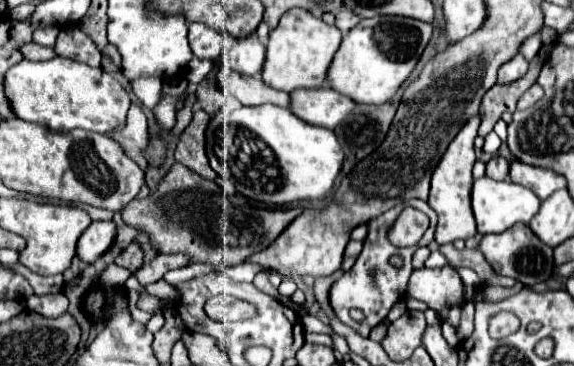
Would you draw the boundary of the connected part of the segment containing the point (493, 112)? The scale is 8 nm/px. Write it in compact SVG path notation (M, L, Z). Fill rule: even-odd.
M533 58L531 64L529 64L529 72L507 84L507 86L499 86L495 84L495 88L491 88L491 92L487 92L487 96L483 98L483 104L481 104L481 126L479 126L479 136L487 136L495 122L501 118L501 112L509 110L509 112L515 112L517 110L517 100L523 96L523 92L527 92L535 82L537 82L537 76L541 72L541 58Z

